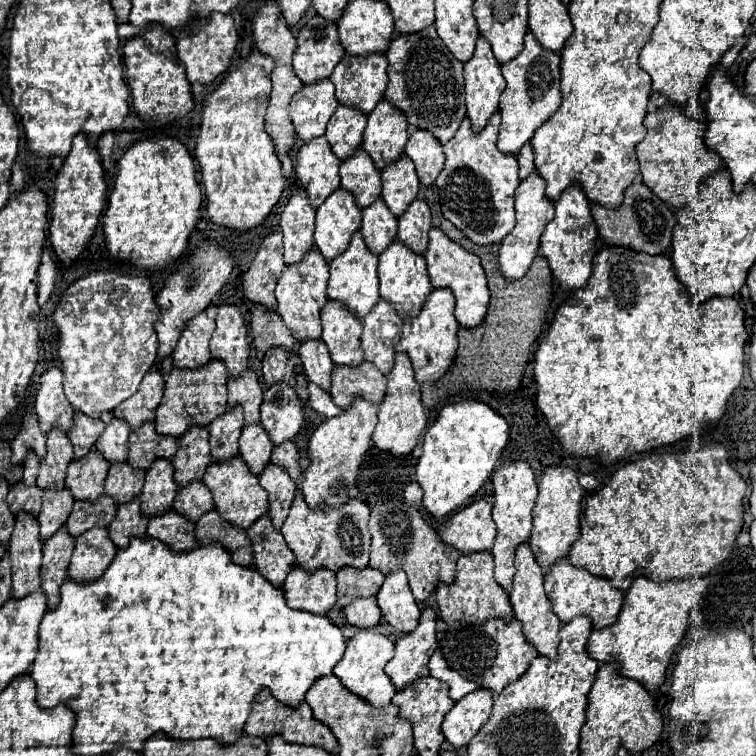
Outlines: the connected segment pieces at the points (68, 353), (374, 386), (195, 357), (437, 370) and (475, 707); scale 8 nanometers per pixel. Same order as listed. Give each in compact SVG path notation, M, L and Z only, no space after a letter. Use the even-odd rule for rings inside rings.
M92 270L74 280L60 296L52 320L60 332L58 356L64 372L64 392L74 410L86 416L100 418L102 412L112 412L120 402L130 398L144 374L154 366L158 356L158 334L154 324L160 320L162 308L156 304L154 290L142 274L126 274L118 270Z
M362 362L354 366L334 366L330 396L340 408L352 402L352 396L364 396L374 404L380 404L386 392L386 376L380 374L374 364Z
M206 310L198 312L186 322L182 334L172 352L172 362L176 368L198 368L210 360L210 336L214 332L214 320Z
M434 288L426 300L422 310L416 316L404 318L402 338L394 344L396 352L408 352L412 360L412 368L416 372L416 380L420 384L424 382L436 382L452 364L458 338L456 338L458 322L454 318L454 294L448 288Z
M478 688L464 698L460 698L454 708L444 716L442 732L446 740L454 746L466 746L480 726L488 720L494 704L494 694L490 688Z

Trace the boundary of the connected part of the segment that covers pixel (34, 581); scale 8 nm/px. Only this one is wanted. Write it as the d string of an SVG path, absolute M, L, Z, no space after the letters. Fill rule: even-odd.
M28 512L16 514L16 526L8 542L12 560L12 594L26 596L40 588L42 540L38 534L38 520Z

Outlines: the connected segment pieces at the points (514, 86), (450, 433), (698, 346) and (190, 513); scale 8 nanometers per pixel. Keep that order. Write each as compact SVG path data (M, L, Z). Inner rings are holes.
M528 30L524 38L524 50L510 62L502 66L502 76L506 78L506 90L500 96L500 134L498 148L502 152L518 154L524 142L532 138L536 128L552 116L552 112L560 106L560 54L540 48L540 42Z
M470 398L464 402L452 402L440 408L436 420L424 434L422 442L422 456L416 464L416 480L424 490L424 508L436 516L442 518L470 502L470 496L478 492L478 488L484 484L484 480L492 474L496 460L502 454L502 448L508 440L508 422L504 416L494 412L486 402L478 398Z
M604 244L592 262L592 276L588 284L580 290L574 290L568 300L560 304L560 308L554 314L554 320L538 344L536 356L534 356L534 378L538 384L536 390L536 402L542 408L542 414L546 416L546 422L554 436L562 442L564 450L572 456L596 456L604 464L612 464L620 458L626 458L630 454L645 453L656 446L674 444L682 438L704 435L710 427L712 420L718 420L724 410L730 394L740 386L742 372L744 372L744 344L748 340L748 332L744 326L744 310L740 302L732 296L714 296L706 300L704 304L696 306L692 304L684 284L676 278L674 266L666 254L644 254L636 252L632 248L622 246L610 246Z
M194 480L192 484L186 484L178 490L174 508L176 508L176 512L184 512L190 520L198 520L204 512L214 508L212 492L206 488L204 482Z

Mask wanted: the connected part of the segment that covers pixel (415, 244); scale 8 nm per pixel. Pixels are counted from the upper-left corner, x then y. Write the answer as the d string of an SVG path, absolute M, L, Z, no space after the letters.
M416 198L398 218L398 240L408 244L408 248L412 248L414 252L422 254L428 244L430 226L430 208L424 200Z

